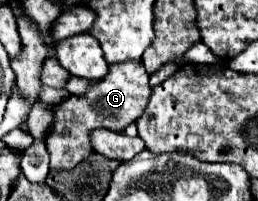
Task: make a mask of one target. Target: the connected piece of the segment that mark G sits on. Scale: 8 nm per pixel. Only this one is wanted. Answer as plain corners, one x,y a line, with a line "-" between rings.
119,62
109,66
109,72
99,82
91,84
85,94
69,96
61,104
53,106
53,126
45,136
45,146
51,154
51,168
71,170
79,162
87,160
93,154
93,146
89,142
89,134
95,128
123,132
129,124
133,124
143,110
147,108
151,96
149,76
145,72
143,62

